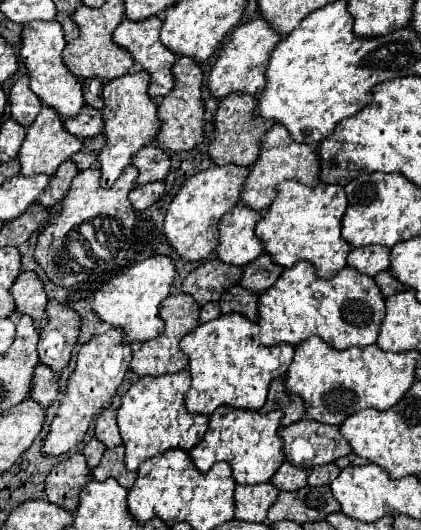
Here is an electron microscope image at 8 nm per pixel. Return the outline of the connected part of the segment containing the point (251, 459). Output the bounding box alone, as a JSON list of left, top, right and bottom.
[189,407,285,485]

